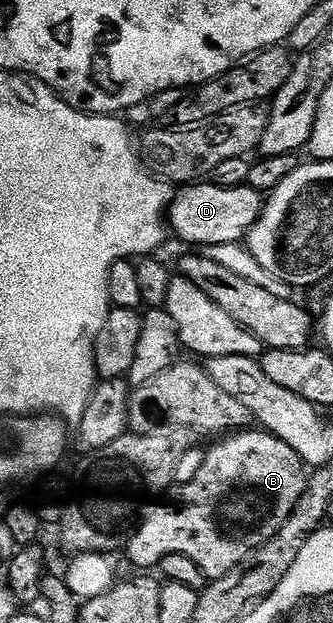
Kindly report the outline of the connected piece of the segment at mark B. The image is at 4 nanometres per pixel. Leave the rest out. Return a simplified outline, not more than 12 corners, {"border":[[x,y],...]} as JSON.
{"border":[[261,428],[223,437],[124,555],[183,554],[222,578],[276,536],[306,487]]}

